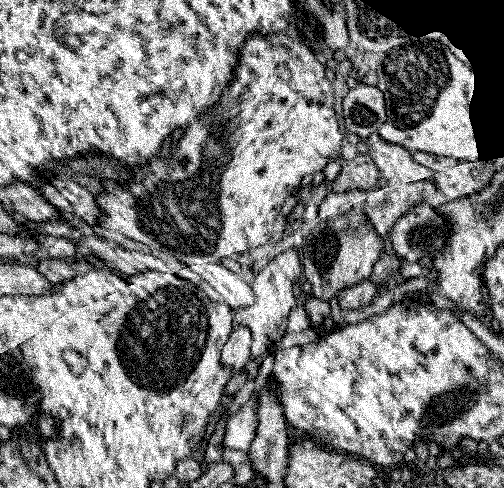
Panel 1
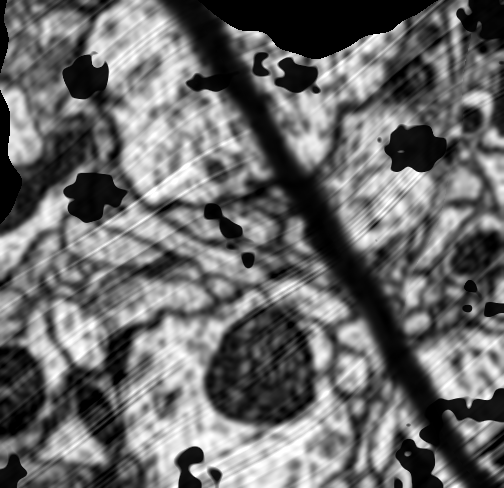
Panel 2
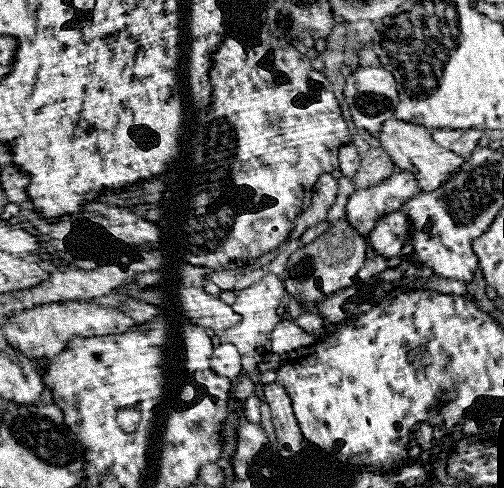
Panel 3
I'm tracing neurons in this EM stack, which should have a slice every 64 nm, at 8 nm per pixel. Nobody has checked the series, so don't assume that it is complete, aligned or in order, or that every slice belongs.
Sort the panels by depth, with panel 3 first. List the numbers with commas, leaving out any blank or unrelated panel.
3, 1, 2

